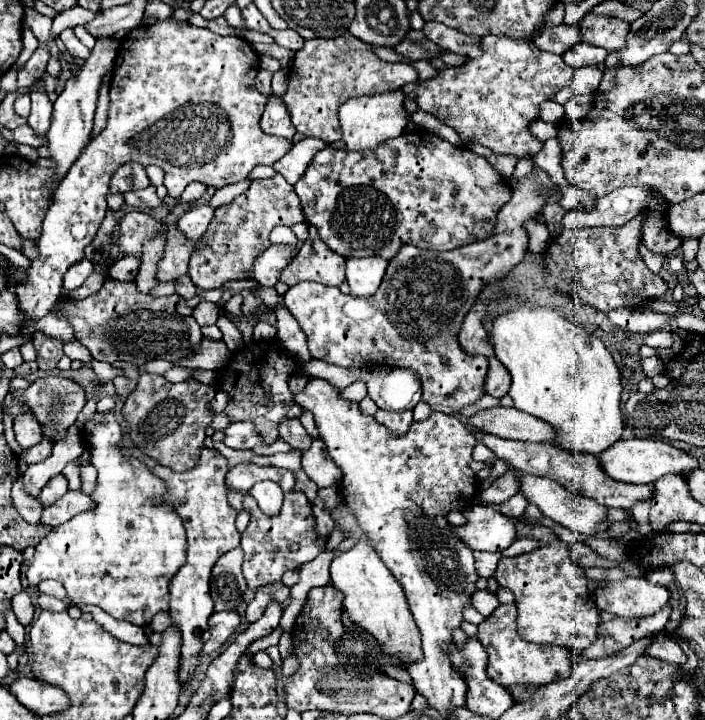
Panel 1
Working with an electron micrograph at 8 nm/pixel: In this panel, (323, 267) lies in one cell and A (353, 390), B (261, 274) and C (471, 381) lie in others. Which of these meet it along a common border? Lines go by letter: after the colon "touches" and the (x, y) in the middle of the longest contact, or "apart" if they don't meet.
A: apart
B: touches (282, 270)
C: touches (315, 282)

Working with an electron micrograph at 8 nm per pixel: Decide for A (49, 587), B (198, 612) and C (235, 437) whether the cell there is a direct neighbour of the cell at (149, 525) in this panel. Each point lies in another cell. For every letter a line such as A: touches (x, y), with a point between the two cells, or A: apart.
A: touches (60, 583)
B: touches (183, 528)
C: apart

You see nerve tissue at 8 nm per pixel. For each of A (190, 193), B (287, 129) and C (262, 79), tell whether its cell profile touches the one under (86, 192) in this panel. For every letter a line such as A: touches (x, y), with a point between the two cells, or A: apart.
A: touches (191, 183)
B: touches (263, 130)
C: touches (255, 85)

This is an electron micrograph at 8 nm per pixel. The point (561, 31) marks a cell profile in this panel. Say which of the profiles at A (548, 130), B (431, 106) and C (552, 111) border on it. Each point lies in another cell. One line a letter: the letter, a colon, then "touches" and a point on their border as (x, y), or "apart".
A: apart
B: touches (544, 50)
C: apart

